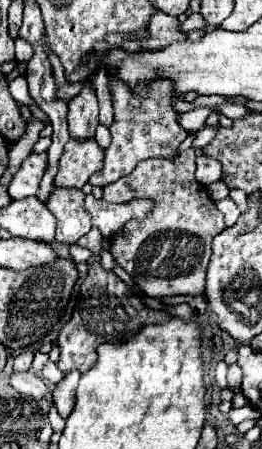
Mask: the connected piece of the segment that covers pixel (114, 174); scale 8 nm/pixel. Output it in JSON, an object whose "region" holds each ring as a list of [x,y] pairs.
{"region":[[[115,80],[109,82],[109,88],[115,108],[115,120],[109,126],[113,142],[105,150],[103,168],[89,178],[89,184],[93,186],[107,186],[111,182],[117,182],[119,178],[131,174],[141,160],[177,158],[177,148],[187,138],[187,130],[179,126],[181,112],[173,108],[173,100],[179,98],[179,94],[175,94],[175,88],[171,88],[167,80],[163,80],[163,84],[151,84],[143,96],[131,96],[127,84],[115,84]]]}

